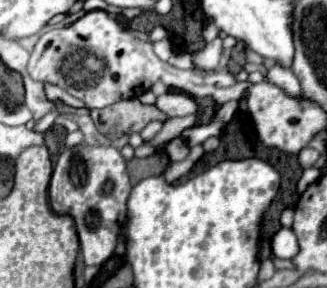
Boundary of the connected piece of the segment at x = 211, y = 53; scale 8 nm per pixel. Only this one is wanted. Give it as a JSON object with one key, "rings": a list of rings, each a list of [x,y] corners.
{"rings":[[[216,38],[214,42],[206,44],[204,50],[200,52],[200,62],[206,66],[198,66],[198,68],[204,72],[212,72],[216,68],[214,64],[220,60],[220,52],[222,52],[222,38]]]}

